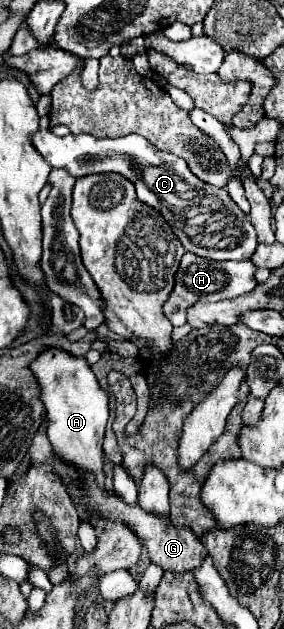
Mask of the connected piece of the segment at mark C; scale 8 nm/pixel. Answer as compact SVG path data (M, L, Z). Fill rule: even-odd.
M41 118L39 130L31 134L31 142L53 168L65 168L75 178L97 172L117 172L129 178L135 184L137 198L163 214L187 252L209 260L249 260L257 248L251 222L231 200L225 188L215 188L201 182L191 174L189 166L179 156L155 150L155 146L143 136L129 134L113 140L99 140L89 134L67 134L59 138L49 130L47 120Z

